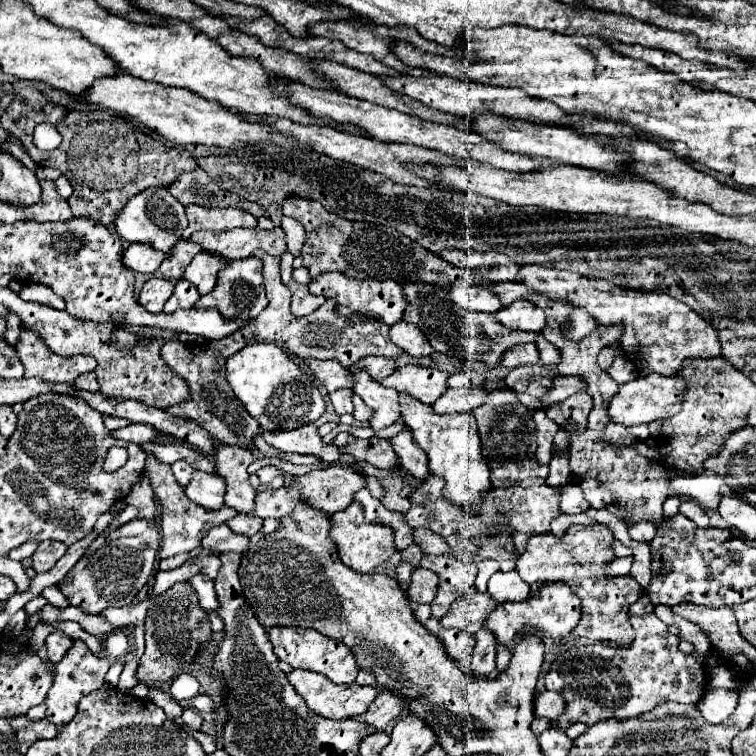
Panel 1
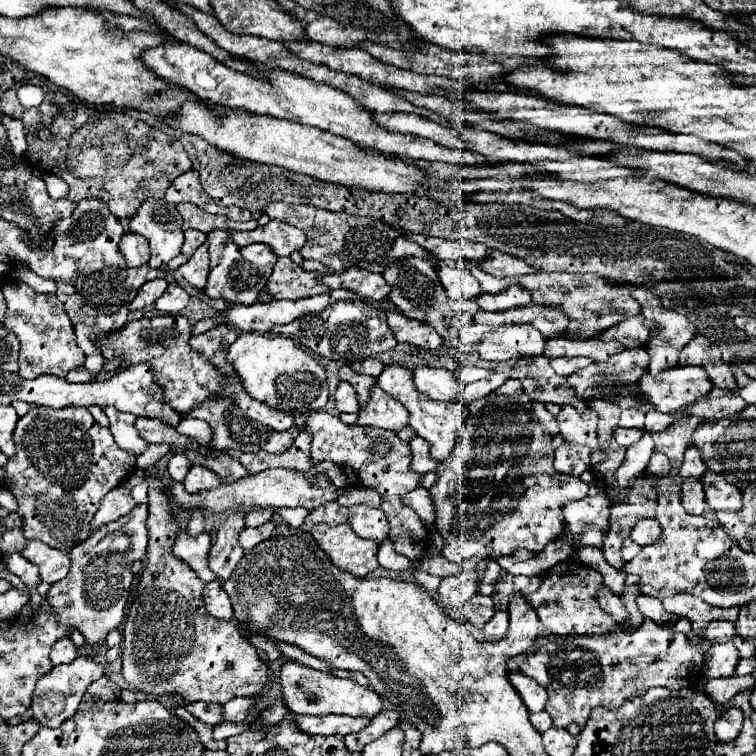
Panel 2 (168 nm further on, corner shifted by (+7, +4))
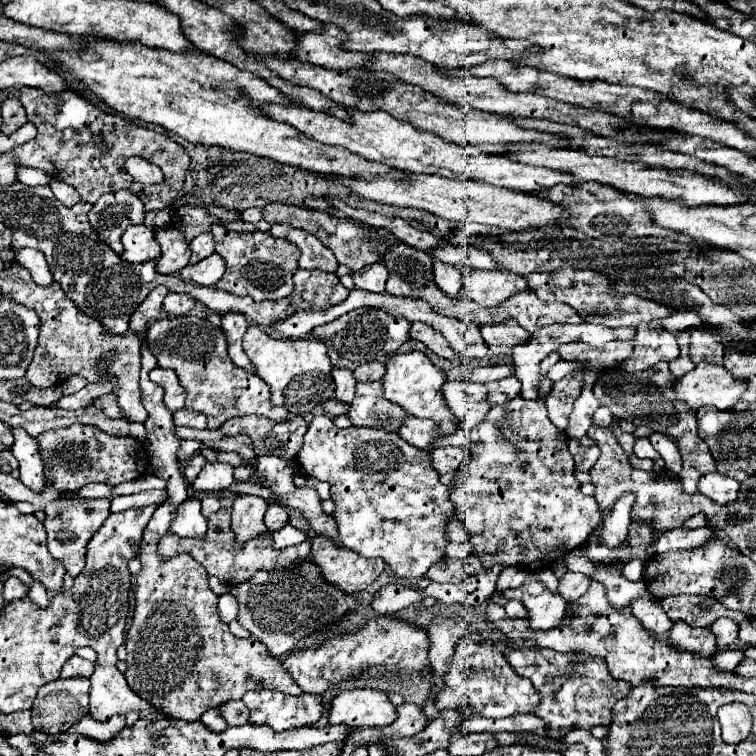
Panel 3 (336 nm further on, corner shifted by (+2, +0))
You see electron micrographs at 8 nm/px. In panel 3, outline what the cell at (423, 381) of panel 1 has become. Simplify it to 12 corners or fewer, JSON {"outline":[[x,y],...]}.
{"outline":[[447,381],[443,393],[471,431],[491,409],[485,385]]}

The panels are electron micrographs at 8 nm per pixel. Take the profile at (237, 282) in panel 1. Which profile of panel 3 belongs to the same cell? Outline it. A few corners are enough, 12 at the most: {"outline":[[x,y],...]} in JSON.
{"outline":[[213,225],[217,289],[257,303],[293,293],[299,249]]}

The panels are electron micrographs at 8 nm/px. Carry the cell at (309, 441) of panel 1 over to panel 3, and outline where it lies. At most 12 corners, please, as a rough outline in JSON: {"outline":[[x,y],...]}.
{"outline":[[203,317],[155,321],[147,345],[177,371],[207,427],[243,415],[285,421],[269,385],[233,365]]}

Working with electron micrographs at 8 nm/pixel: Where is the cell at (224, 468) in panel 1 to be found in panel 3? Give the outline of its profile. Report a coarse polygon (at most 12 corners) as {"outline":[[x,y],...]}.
{"outline":[[187,407],[173,413],[177,427],[207,427],[205,415]]}

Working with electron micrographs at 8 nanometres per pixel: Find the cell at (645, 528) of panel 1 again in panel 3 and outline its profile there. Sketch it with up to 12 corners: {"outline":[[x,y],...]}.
{"outline":[[709,527],[671,529],[659,535],[655,551],[695,549],[715,533]]}

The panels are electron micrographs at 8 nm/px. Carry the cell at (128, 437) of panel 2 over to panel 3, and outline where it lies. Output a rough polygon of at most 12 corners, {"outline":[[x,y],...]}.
{"outline":[[113,393],[99,397],[93,405],[111,419],[123,417]]}

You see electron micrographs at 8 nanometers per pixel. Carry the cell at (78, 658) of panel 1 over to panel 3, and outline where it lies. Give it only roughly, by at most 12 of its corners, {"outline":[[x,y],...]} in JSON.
{"outline":[[85,677],[43,685],[35,731],[61,733],[89,713]]}

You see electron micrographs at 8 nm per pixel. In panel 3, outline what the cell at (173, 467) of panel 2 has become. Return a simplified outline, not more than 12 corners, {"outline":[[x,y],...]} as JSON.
{"outline":[[195,453],[185,463],[187,483],[195,481],[207,459]]}

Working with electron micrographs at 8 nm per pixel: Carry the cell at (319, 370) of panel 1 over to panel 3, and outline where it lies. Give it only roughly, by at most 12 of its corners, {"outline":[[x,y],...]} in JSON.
{"outline":[[381,381],[357,383],[353,425],[395,431],[407,411]]}

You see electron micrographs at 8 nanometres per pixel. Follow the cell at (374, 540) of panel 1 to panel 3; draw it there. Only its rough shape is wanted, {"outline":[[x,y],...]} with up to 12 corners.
{"outline":[[315,535],[311,561],[347,595],[367,589],[385,569]]}

